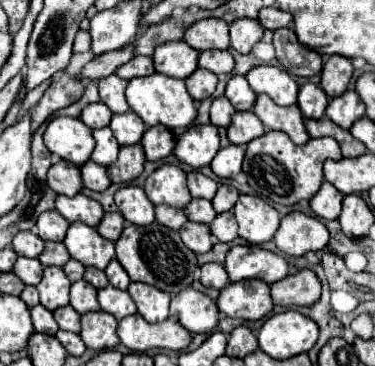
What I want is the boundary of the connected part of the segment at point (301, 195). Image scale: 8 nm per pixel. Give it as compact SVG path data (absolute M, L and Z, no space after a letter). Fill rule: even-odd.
M266 131L264 135L252 139L246 145L242 171L248 175L248 185L260 199L268 203L294 205L302 199L312 199L312 195L320 189L324 181L322 163L326 159L340 159L340 157L342 157L340 147L332 137L310 139L304 145L296 145L284 131ZM272 159L276 163L272 163Z

